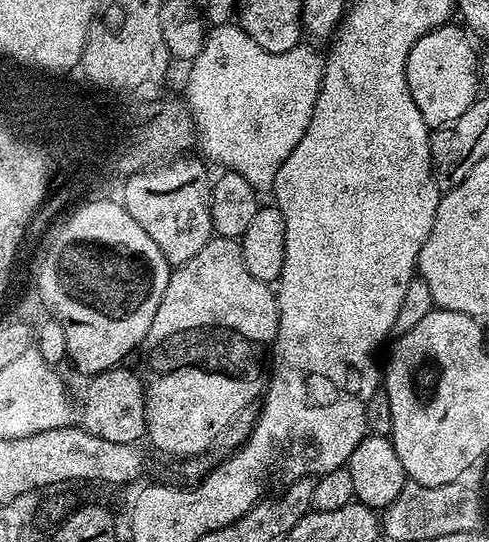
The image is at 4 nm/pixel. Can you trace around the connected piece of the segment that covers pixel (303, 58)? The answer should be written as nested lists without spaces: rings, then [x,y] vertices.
[[[240,25],[215,28],[205,45],[188,66],[189,82],[183,95],[184,104],[192,102],[196,109],[192,126],[197,131],[197,145],[210,162],[213,160],[222,165],[222,170],[243,175],[253,189],[272,190],[275,175],[279,175],[279,167],[283,167],[283,159],[295,151],[299,139],[303,139],[307,131],[307,123],[311,123],[315,99],[321,90],[322,54],[306,47],[295,48],[290,53],[272,53],[259,47]]]

